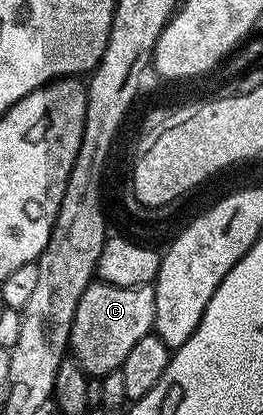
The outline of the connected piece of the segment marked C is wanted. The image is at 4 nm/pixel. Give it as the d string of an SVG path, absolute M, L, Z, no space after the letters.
M97 279L89 284L87 291L79 299L75 307L75 319L69 336L69 349L78 365L89 374L90 378L102 378L107 373L120 370L123 359L127 359L131 347L136 341L143 339L143 335L151 332L155 319L155 295L152 285L140 285L138 289L131 287L115 287L106 281Z

